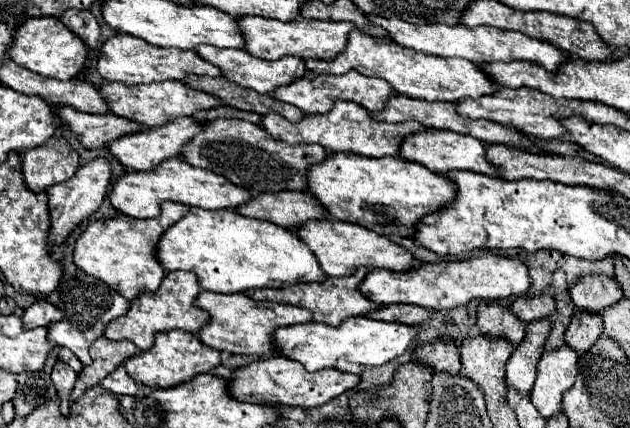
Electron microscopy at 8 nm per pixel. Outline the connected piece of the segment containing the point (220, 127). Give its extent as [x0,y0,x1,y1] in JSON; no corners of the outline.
[183,119,327,195]

